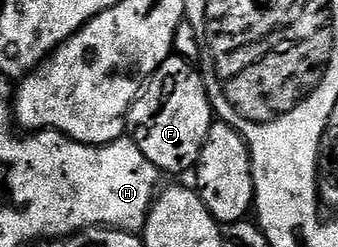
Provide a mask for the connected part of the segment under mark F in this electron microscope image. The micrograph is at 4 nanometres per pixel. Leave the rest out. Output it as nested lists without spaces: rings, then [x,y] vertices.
[[[170,56],[133,102],[127,119],[127,134],[157,170],[166,175],[181,174],[196,167],[214,121],[209,90],[200,69],[185,58]]]

